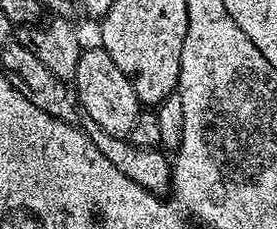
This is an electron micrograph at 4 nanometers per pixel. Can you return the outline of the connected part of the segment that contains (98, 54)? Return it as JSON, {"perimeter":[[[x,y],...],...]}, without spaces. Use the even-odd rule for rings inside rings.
{"perimeter":[[[100,46],[94,48],[86,47],[79,58],[79,66],[75,70],[75,78],[72,83],[75,85],[75,95],[82,113],[89,115],[93,124],[98,124],[100,131],[109,136],[128,138],[131,134],[131,126],[135,118],[143,111],[141,99],[135,94],[135,86],[115,66],[115,61],[107,50]]]}

